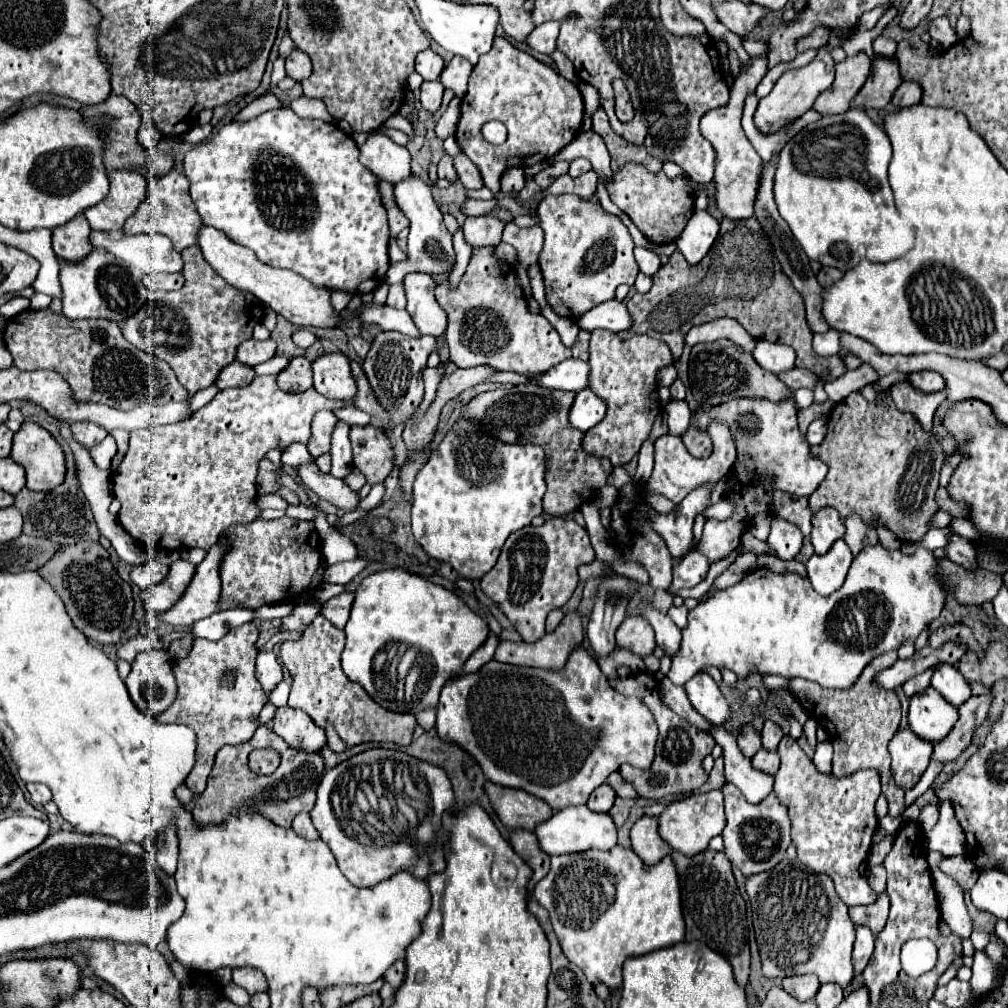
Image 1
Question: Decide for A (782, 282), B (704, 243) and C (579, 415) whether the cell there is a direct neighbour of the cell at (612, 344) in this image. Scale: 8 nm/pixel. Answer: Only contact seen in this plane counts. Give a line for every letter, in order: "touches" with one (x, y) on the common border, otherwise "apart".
A: touches (655, 338)
B: apart
C: touches (605, 404)

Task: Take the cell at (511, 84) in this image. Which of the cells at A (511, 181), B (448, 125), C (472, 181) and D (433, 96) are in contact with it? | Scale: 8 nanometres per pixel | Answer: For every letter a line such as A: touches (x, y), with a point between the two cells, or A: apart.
A: touches (504, 171)
B: touches (459, 116)
C: touches (476, 165)
D: apart

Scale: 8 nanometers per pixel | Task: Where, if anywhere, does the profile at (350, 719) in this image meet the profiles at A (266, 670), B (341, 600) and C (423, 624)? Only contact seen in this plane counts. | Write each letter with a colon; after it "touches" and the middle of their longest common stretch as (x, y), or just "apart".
A: touches (280, 661)
B: touches (331, 621)
C: touches (363, 686)

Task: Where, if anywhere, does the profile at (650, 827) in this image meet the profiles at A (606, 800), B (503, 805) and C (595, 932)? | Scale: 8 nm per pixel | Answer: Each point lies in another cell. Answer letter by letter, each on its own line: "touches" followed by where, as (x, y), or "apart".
A: apart
B: apart
C: touches (644, 862)

